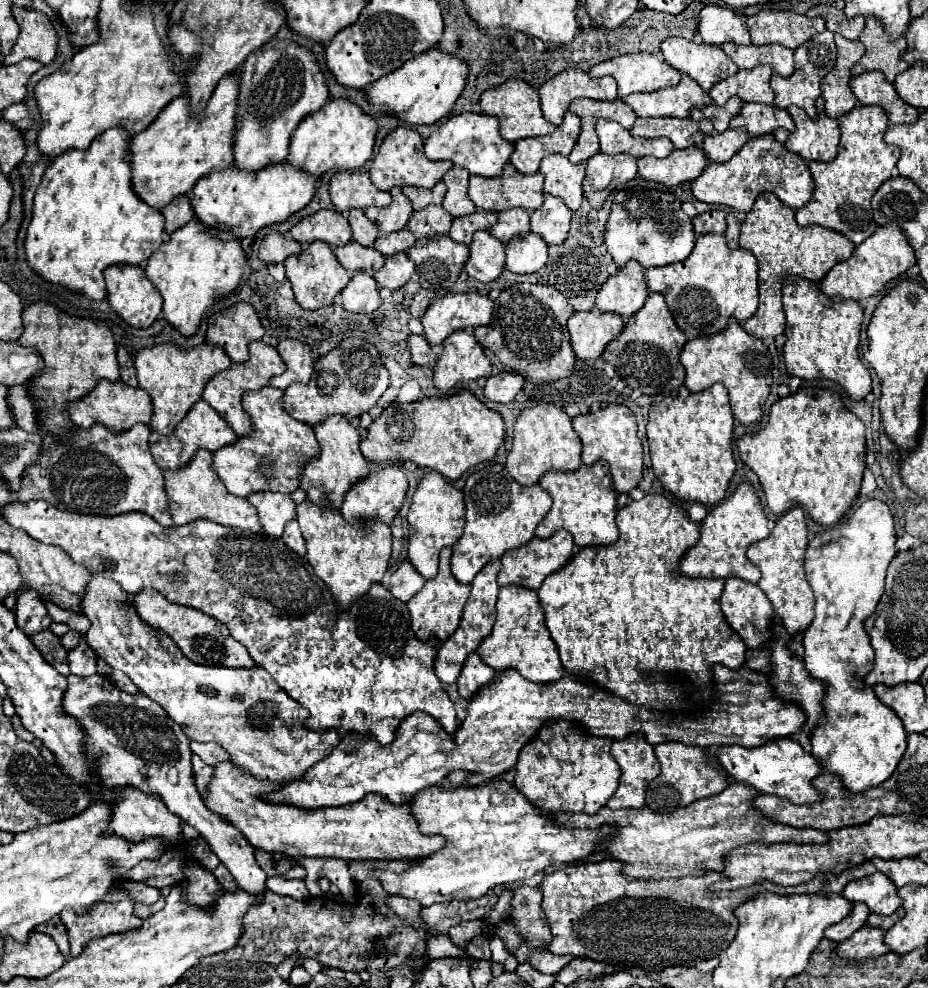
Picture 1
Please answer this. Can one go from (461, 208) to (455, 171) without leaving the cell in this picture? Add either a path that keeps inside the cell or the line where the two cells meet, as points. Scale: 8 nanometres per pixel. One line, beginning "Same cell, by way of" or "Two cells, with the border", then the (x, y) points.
Same cell, by way of (453, 209)

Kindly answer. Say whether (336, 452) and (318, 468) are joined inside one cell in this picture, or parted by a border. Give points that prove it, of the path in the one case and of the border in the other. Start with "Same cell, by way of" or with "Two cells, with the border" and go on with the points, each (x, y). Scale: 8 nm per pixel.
Same cell, by way of (328, 460)

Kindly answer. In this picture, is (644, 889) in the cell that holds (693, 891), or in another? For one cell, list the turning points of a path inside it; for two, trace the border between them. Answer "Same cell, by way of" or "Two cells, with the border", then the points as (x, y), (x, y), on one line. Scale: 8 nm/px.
Same cell, by way of (669, 892)

